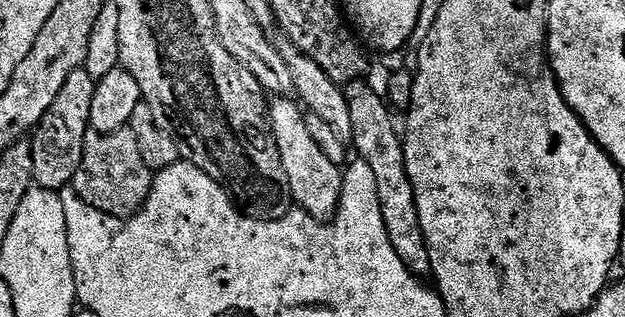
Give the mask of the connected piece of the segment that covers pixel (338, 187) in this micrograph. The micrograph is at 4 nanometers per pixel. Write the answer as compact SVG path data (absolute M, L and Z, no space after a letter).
M276 97L271 101L273 103L272 119L270 115L270 135L276 138L275 154L282 161L282 165L286 165L286 177L290 177L290 189L295 206L310 217L321 221L331 221L336 215L336 208L340 206L340 198L342 197L344 177L341 168L336 167L334 161L330 161L330 157L326 157L326 153L322 153L318 141L312 136L312 130L308 127L305 112L295 98Z

